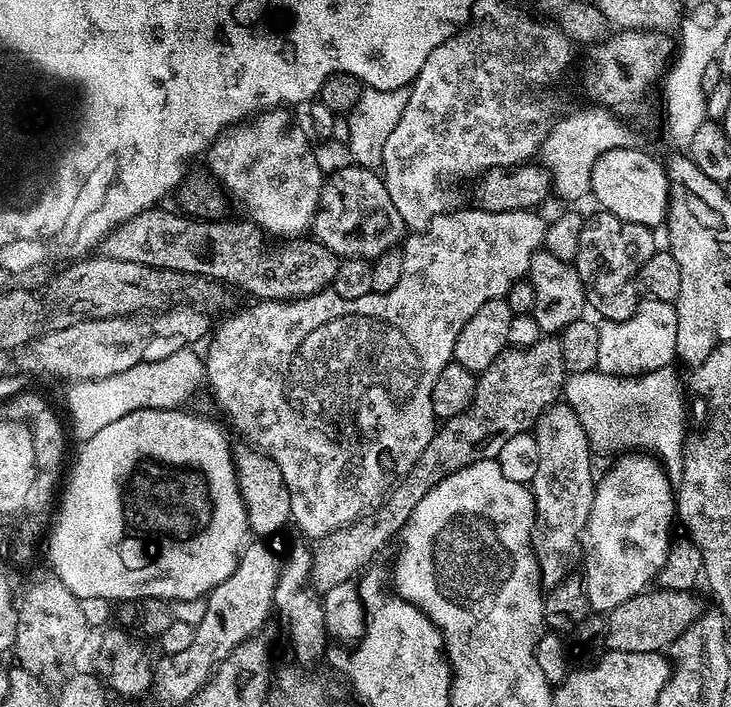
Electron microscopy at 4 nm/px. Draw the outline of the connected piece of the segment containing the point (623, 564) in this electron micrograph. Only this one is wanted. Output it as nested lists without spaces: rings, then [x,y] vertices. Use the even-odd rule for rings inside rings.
[[[624,454],[616,461],[617,464],[605,474],[604,477],[599,477],[596,485],[596,493],[594,494],[594,506],[590,506],[590,518],[584,527],[584,536],[586,537],[586,548],[592,551],[592,556],[585,555],[582,560],[582,588],[586,593],[587,603],[589,609],[593,613],[601,612],[607,614],[614,611],[618,606],[622,606],[622,602],[626,602],[630,598],[634,598],[638,593],[645,591],[649,587],[648,584],[659,577],[662,566],[668,557],[668,549],[670,547],[670,535],[668,531],[672,528],[672,520],[674,524],[674,517],[676,516],[676,498],[674,495],[674,487],[668,480],[668,476],[664,470],[664,465],[660,462],[655,455],[652,454]]]

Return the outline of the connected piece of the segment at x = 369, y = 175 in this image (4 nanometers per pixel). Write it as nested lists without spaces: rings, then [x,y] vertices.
[[[349,165],[327,177],[312,232],[320,244],[341,258],[354,256],[373,260],[403,239],[406,225],[391,201],[383,177],[375,169]]]

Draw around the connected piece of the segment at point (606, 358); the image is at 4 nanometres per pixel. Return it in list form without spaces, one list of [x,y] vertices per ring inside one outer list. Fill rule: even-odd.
[[[646,298],[637,305],[635,312],[628,319],[604,320],[599,325],[598,362],[596,363],[599,372],[614,376],[635,377],[646,371],[672,364],[676,360],[677,312],[671,301]]]

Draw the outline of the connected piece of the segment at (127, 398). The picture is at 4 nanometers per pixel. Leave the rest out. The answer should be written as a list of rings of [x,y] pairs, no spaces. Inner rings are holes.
[[[188,346],[177,347],[176,352],[161,361],[140,361],[122,373],[97,380],[77,380],[69,383],[68,412],[72,415],[70,428],[76,431],[77,441],[89,440],[98,430],[110,426],[110,422],[118,422],[118,418],[126,418],[126,414],[134,414],[134,410],[147,408],[179,409],[188,400],[188,395],[199,384],[206,380],[206,364],[196,352]]]

